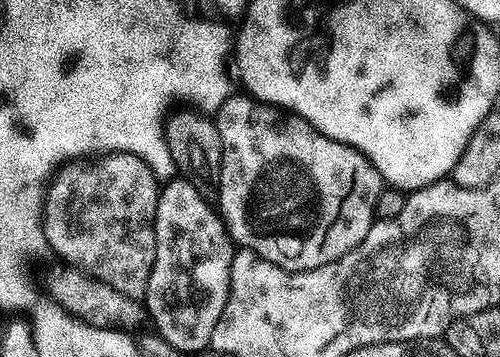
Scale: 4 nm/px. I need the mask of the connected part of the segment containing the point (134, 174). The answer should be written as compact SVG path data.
M104 153L91 156L89 159L71 159L54 169L48 184L44 189L42 198L42 230L46 236L47 246L59 253L61 260L67 265L73 265L75 269L83 269L88 275L108 283L108 287L116 287L116 291L128 295L132 299L142 301L148 291L148 275L152 275L152 263L156 259L156 231L154 220L156 219L156 203L160 192L159 178L153 171L134 153Z

